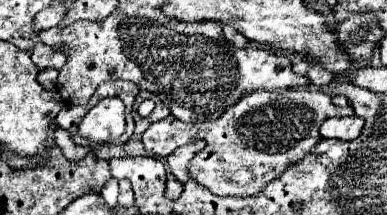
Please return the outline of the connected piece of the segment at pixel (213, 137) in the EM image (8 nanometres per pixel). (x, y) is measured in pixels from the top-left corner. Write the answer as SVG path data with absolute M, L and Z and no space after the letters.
M317 88L255 92L243 96L217 120L187 124L169 114L165 120L149 126L143 134L143 144L149 152L165 158L179 146L197 138L205 140L207 146L189 162L189 176L217 196L245 198L261 194L261 190L283 174L287 166L301 162L319 142L319 124L325 118L349 114L353 114L353 108L333 108L331 96Z

